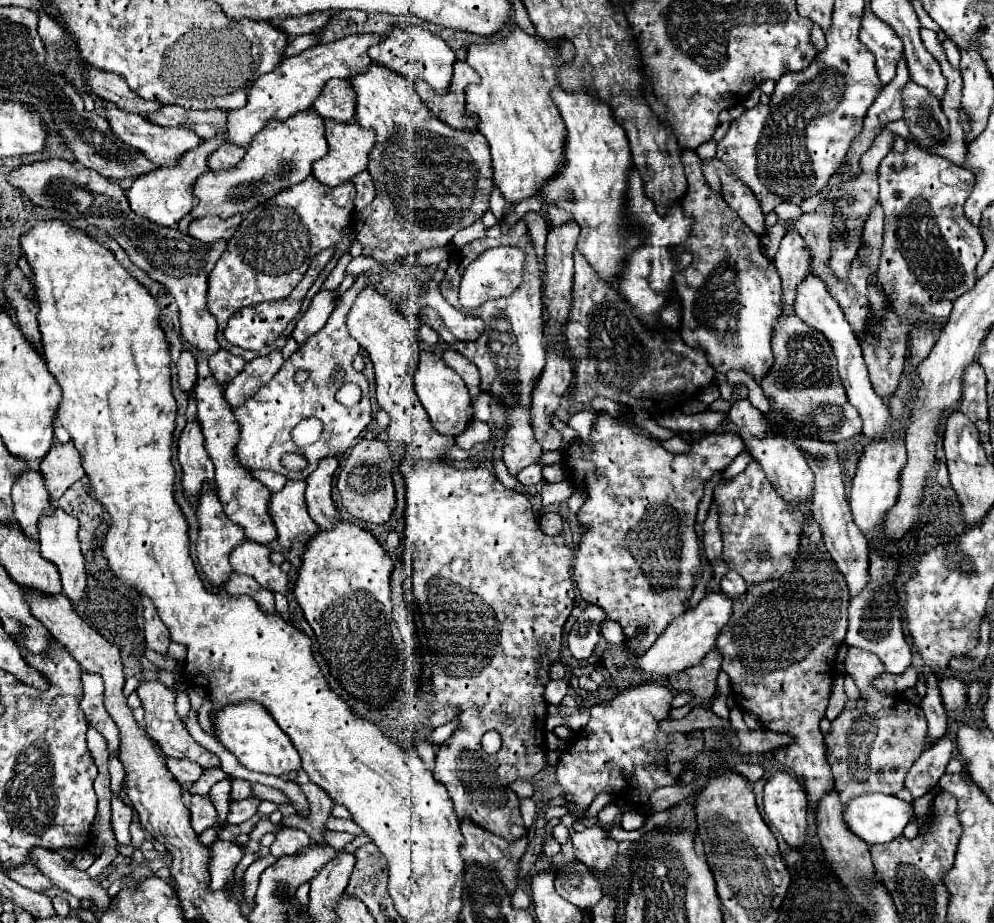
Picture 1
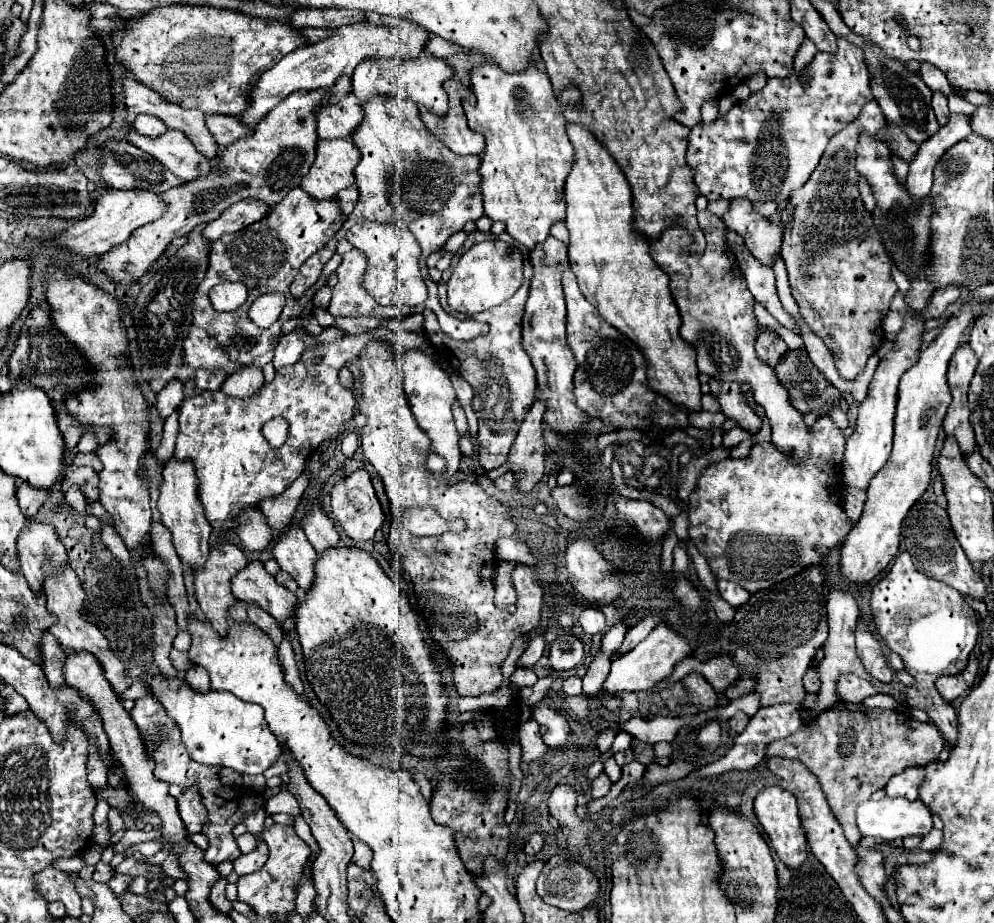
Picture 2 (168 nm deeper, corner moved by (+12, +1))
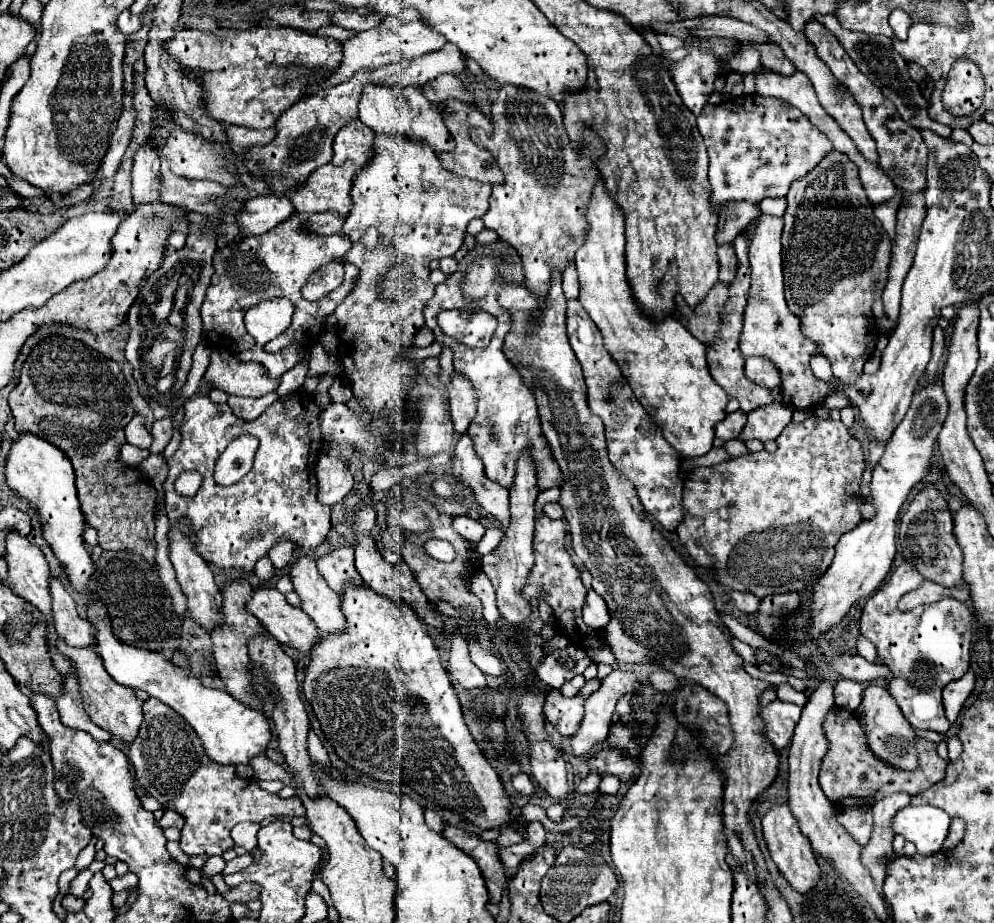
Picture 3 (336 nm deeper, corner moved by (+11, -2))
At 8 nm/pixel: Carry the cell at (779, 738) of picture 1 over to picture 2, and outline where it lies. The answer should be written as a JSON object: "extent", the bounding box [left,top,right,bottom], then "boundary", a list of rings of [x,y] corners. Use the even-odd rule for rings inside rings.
{"extent":[766,708,944,844],"boundary":[[[828,708],[816,718],[816,722],[800,726],[796,734],[770,742],[766,746],[766,756],[804,762],[818,778],[836,820],[844,828],[846,840],[850,844],[858,844],[862,836],[856,830],[856,806],[862,800],[868,800],[876,790],[884,788],[892,774],[914,764],[926,766],[934,762],[944,744],[942,734],[932,722],[910,720],[906,714],[896,710],[880,710],[878,714],[866,714],[860,710],[850,714],[846,710],[846,714],[834,714],[834,708]]]}

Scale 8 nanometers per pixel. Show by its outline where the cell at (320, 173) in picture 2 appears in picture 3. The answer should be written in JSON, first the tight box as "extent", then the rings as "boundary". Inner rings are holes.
{"extent":[291,161,357,217],"boundary":[[[351,161],[343,167],[327,163],[309,175],[307,185],[291,195],[291,203],[301,215],[333,211],[347,217],[351,211],[351,187],[355,177],[357,167]]]}

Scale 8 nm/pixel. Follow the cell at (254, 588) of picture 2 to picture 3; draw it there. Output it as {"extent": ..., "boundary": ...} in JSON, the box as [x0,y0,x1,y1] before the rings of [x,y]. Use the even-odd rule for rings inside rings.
{"extent":[249,587,321,655],"boundary":[[[259,587],[251,601],[249,601],[249,613],[253,613],[261,623],[263,627],[277,639],[281,641],[283,645],[289,645],[293,649],[297,649],[301,655],[309,655],[311,649],[319,643],[321,635],[319,635],[319,629],[313,625],[311,617],[307,617],[307,613],[303,613],[303,609],[297,609],[297,607],[291,607],[285,599],[283,593],[279,593],[277,589],[271,589],[271,587]]]}

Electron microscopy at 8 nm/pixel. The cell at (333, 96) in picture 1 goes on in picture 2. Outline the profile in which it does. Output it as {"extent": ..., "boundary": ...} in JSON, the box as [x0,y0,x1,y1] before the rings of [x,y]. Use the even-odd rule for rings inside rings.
{"extent":[314,92,362,140],"boundary":[[[350,92],[338,102],[328,102],[314,112],[318,120],[318,138],[332,140],[332,138],[348,138],[352,130],[362,120],[362,108],[358,98]]]}

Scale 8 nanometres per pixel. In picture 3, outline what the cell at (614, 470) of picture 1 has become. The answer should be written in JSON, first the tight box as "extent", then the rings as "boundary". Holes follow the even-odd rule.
{"extent":[739,403,791,441],"boundary":[[[781,403],[767,405],[763,409],[751,411],[745,433],[741,433],[739,439],[759,439],[759,441],[773,441],[779,437],[779,433],[785,429],[787,423],[791,423],[791,409]]]}

